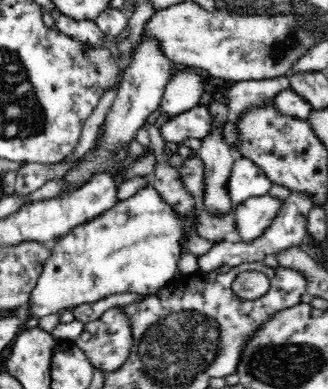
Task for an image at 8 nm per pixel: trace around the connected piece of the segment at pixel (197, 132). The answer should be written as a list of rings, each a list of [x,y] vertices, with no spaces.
[[[207,106],[193,107],[172,118],[160,121],[163,140],[182,145],[186,139],[203,140],[213,131],[212,115]]]

